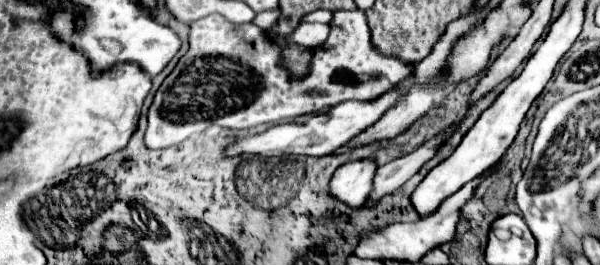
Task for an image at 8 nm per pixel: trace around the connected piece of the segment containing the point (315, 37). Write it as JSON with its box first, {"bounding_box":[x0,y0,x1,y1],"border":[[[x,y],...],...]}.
{"bounding_box":[288,22,330,48],"border":[[[302,22],[296,30],[296,34],[292,34],[292,38],[288,38],[288,42],[298,42],[302,46],[308,46],[308,48],[316,48],[320,44],[326,42],[330,34],[330,24],[308,24],[308,22]]]}

